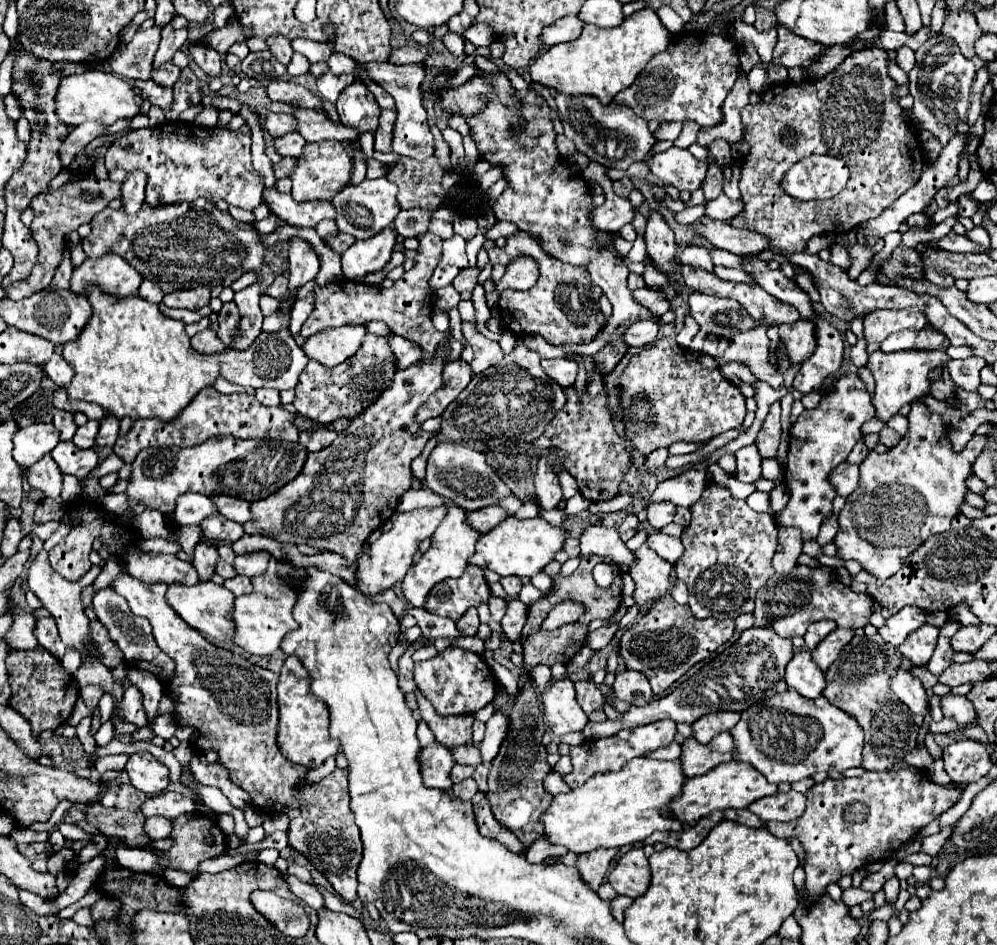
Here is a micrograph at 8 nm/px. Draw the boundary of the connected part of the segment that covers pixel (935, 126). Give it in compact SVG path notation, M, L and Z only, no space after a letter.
M934 35L926 43L922 43L916 51L916 67L910 71L910 93L914 95L914 121L920 129L928 129L934 137L946 145L952 137L956 137L956 127L964 123L968 107L970 107L970 87L976 77L974 61L966 59L960 53L960 47L942 37Z

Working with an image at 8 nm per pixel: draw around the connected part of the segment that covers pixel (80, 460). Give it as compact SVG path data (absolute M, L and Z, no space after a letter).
M60 441L50 455L64 475L76 475L78 479L86 477L98 465L98 453L94 449L80 451L72 441Z

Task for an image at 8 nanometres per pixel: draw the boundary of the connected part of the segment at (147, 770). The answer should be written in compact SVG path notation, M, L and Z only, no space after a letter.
M148 751L130 755L124 769L126 769L132 785L144 793L150 793L150 795L164 791L170 783L168 769Z

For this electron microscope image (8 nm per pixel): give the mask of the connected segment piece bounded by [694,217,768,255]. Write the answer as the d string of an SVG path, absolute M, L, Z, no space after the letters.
M700 217L698 221L694 221L694 229L700 235L704 235L714 247L726 249L732 253L748 255L748 253L758 253L758 251L768 249L768 241L764 241L764 237L760 237L758 233L734 229L728 223L712 221L706 217Z

